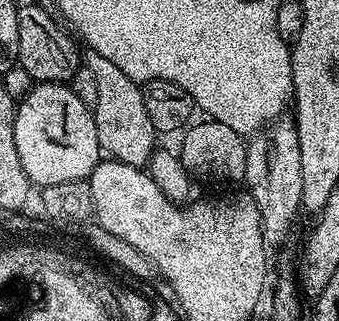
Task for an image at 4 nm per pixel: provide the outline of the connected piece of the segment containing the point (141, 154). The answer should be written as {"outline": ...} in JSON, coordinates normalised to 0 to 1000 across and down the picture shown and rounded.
{"outline":[[[277,153],[251,156],[248,202],[283,243],[283,321],[271,330],[271,349],[289,411],[292,467],[333,498],[363,502],[369,514],[428,517],[457,470],[460,417],[448,371],[437,371],[437,333],[425,333],[422,268],[378,246],[378,234],[366,234],[342,196],[307,184],[307,171]]]}

